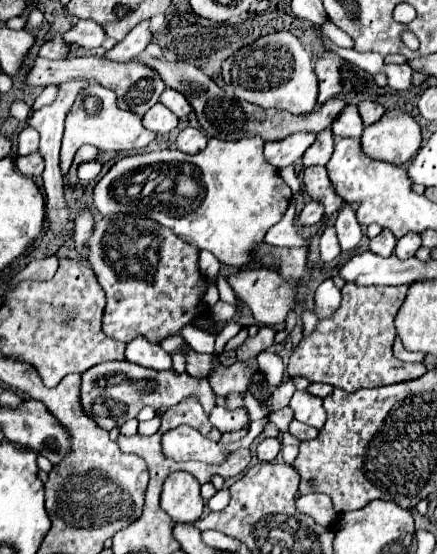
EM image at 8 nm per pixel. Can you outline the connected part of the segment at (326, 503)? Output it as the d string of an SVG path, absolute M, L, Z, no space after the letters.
M320 493L302 495L296 501L296 507L298 507L298 511L312 515L316 519L316 523L322 527L330 527L330 523L336 523L336 519L338 519L338 513L334 511L332 499L328 495L320 495Z

